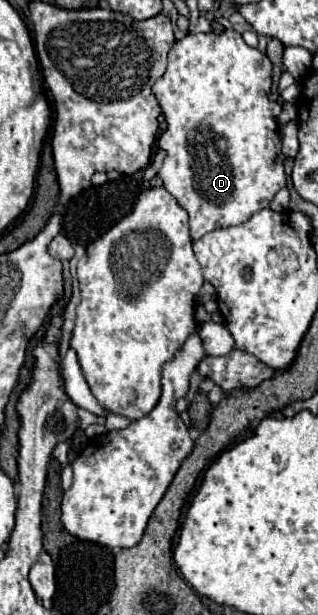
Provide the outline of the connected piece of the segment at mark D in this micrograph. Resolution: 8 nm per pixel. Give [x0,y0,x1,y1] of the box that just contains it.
[153,29,287,239]

